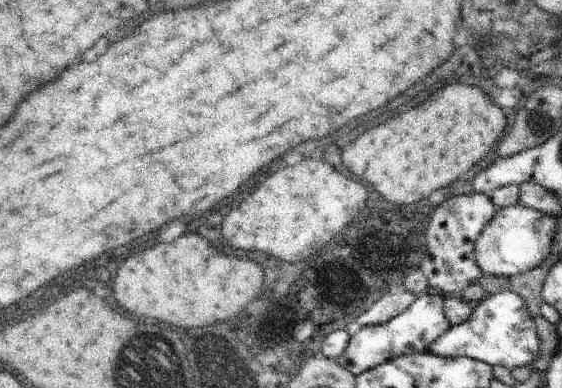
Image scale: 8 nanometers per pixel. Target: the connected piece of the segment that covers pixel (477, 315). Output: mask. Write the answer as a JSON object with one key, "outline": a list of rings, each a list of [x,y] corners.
{"outline":[[[498,291],[480,301],[466,323],[450,327],[450,331],[436,339],[434,345],[428,347],[428,353],[436,357],[468,357],[484,361],[490,367],[502,365],[504,369],[512,371],[516,367],[532,365],[538,359],[540,339],[522,297],[512,291]]]}

